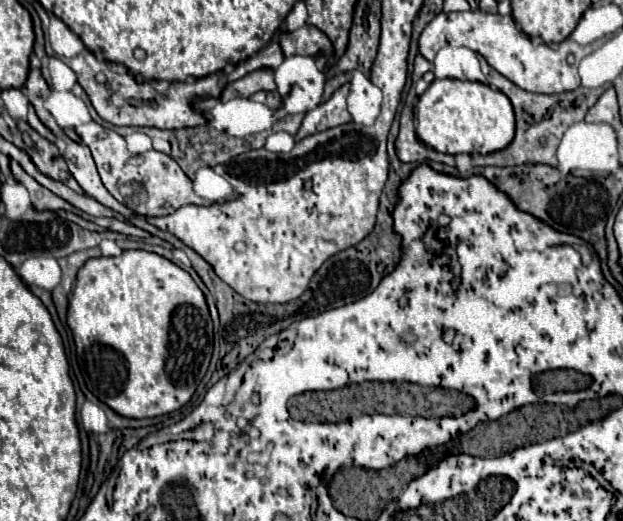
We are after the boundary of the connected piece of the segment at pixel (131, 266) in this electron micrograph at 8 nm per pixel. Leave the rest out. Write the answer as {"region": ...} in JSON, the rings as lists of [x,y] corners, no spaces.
{"region":[[[130,249],[118,257],[88,259],[78,271],[66,321],[74,335],[86,387],[112,411],[128,419],[158,417],[186,405],[212,357],[212,319],[204,293],[190,273],[148,251]]]}

